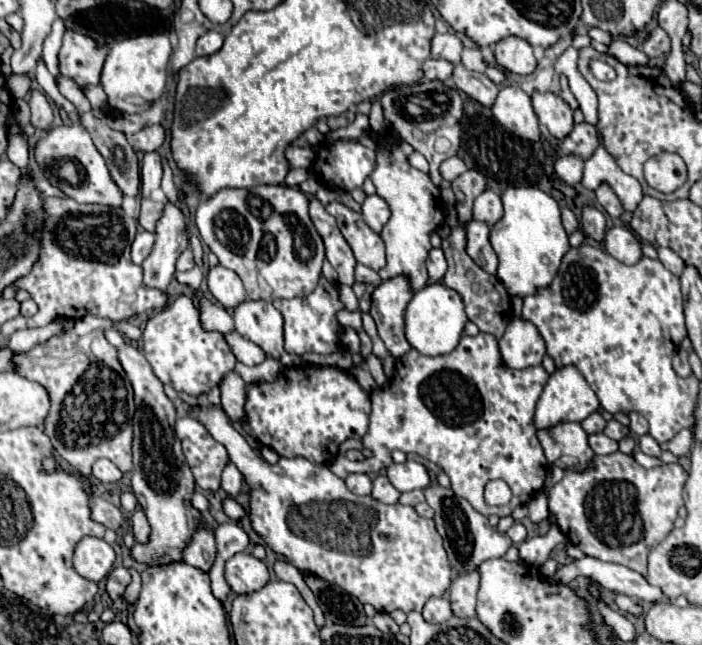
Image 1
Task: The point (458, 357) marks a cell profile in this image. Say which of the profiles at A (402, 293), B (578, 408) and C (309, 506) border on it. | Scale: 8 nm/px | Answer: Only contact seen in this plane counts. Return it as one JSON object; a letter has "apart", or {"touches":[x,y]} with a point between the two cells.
{"A":{"touches":[404,355]},"B":{"touches":[537,402]},"C":{"touches":[334,473]}}

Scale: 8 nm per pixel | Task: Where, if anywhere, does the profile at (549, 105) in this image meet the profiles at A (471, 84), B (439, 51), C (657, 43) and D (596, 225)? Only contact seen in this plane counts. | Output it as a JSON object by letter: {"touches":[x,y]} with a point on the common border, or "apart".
{"A":"apart","B":"apart","C":"apart","D":"apart"}

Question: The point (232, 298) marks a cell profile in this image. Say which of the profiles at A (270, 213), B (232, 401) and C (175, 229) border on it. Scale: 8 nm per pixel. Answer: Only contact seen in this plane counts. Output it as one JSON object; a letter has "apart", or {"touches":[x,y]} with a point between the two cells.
{"A":{"touches":[238,278]},"B":"apart","C":"apart"}

